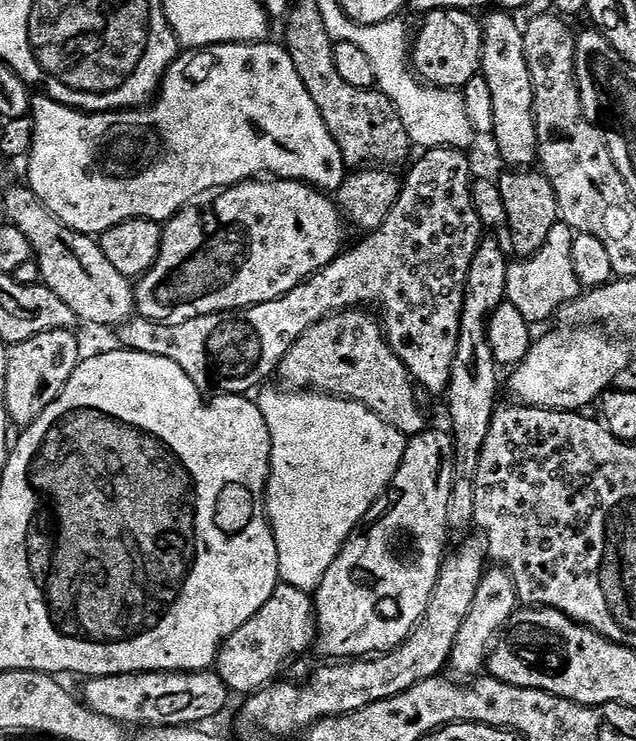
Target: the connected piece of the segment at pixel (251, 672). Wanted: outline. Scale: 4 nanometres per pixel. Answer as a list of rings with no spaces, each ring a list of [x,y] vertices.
[[[286,583],[276,585],[274,594],[226,642],[220,647],[220,653],[216,656],[214,670],[222,678],[222,682],[228,688],[229,693],[241,692],[241,697],[247,698],[260,688],[277,679],[276,676],[288,664],[291,656],[300,656],[308,647],[315,645],[318,640],[316,631],[316,610],[311,595]]]

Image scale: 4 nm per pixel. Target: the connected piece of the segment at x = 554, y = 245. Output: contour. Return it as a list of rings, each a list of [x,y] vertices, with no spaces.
[[[557,222],[554,230],[550,230],[550,238],[544,243],[542,250],[509,263],[506,274],[507,303],[516,307],[522,318],[526,318],[533,326],[539,326],[543,320],[548,320],[551,316],[555,317],[564,305],[581,295],[578,274],[574,274],[573,235],[567,224]]]

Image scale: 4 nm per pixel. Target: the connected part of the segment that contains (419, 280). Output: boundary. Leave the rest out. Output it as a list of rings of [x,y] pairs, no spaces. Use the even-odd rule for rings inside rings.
[[[456,148],[427,149],[422,155],[424,157],[409,170],[408,177],[403,177],[398,198],[379,230],[367,233],[357,248],[349,247],[341,252],[334,262],[290,290],[290,294],[274,302],[262,302],[235,312],[211,312],[208,316],[199,316],[181,324],[158,324],[136,314],[119,325],[119,347],[129,352],[170,358],[170,362],[186,370],[190,382],[205,394],[248,394],[251,388],[259,389],[265,383],[263,380],[279,369],[290,346],[294,346],[312,324],[326,319],[333,312],[360,310],[376,303],[380,307],[379,315],[388,345],[408,367],[413,381],[428,392],[447,393],[454,354],[458,350],[466,278],[482,239],[480,215],[472,197],[474,175],[468,155],[467,151]]]

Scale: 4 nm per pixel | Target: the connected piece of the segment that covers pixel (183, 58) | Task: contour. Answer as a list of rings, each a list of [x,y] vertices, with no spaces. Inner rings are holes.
[[[257,42],[254,44],[211,44],[209,48],[197,47],[195,50],[184,50],[176,57],[176,61],[170,65],[168,72],[164,76],[164,81],[160,83],[160,91],[158,95],[147,106],[141,107],[139,110],[121,110],[118,112],[82,112],[79,108],[67,108],[65,104],[59,104],[56,100],[51,100],[48,96],[43,94],[36,94],[32,97],[32,107],[30,115],[32,118],[32,125],[34,126],[34,142],[32,143],[32,150],[26,157],[26,165],[28,164],[28,180],[26,180],[27,187],[31,188],[36,197],[53,214],[56,215],[61,222],[70,230],[80,232],[84,236],[91,236],[98,238],[106,230],[110,230],[114,226],[118,226],[127,220],[154,220],[157,222],[167,222],[173,216],[177,216],[182,209],[189,207],[199,196],[207,197],[213,190],[223,190],[232,187],[234,184],[241,184],[243,180],[251,180],[253,178],[260,178],[267,174],[272,178],[279,178],[281,180],[302,180],[306,184],[311,184],[313,188],[320,189],[321,192],[329,194],[335,193],[344,184],[344,177],[346,175],[346,165],[342,154],[338,150],[338,146],[334,142],[334,138],[330,134],[330,130],[326,130],[326,122],[322,122],[322,114],[318,114],[318,106],[314,106],[314,98],[310,98],[310,94],[306,90],[306,86],[302,86],[302,78],[298,78],[298,70],[294,70],[294,58],[290,58],[288,49],[284,47],[283,43],[276,42]]]

